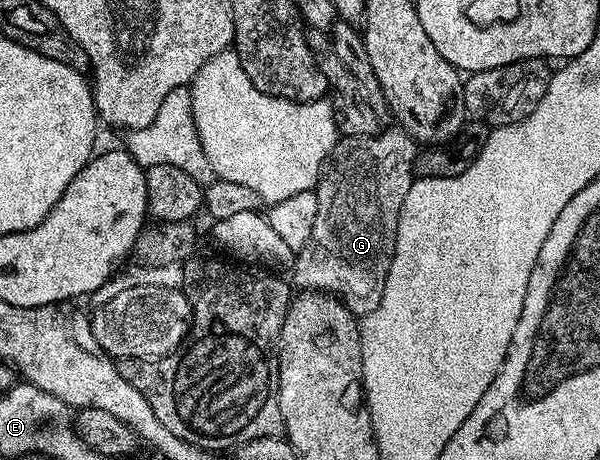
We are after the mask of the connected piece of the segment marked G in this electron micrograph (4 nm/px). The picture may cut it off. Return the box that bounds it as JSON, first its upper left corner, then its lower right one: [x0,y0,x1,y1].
[291,128,419,319]

